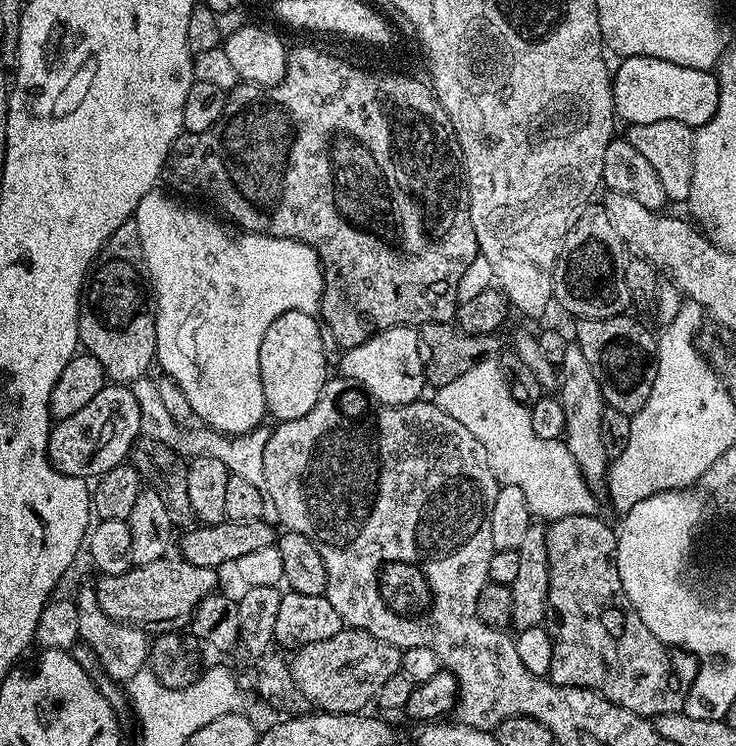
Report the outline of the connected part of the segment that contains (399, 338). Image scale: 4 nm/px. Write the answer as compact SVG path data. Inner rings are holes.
M415 327L391 328L371 336L366 342L347 349L340 360L340 373L348 382L357 380L380 406L397 408L413 404L425 395L424 353L420 351L420 333Z

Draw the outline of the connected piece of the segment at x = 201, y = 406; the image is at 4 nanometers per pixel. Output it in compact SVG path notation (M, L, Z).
M153 190L138 202L135 222L138 226L138 238L142 238L144 261L148 267L148 279L151 291L154 293L154 311L156 314L156 359L160 364L159 371L167 376L173 385L180 387L179 395L193 407L194 413L203 423L216 432L225 434L243 434L259 429L260 419L265 419L264 395L262 394L262 378L260 377L260 363L258 354L262 350L262 338L266 338L266 330L279 316L287 312L305 312L316 316L320 311L322 294L324 293L324 267L320 264L320 256L308 244L286 238L274 238L257 232L246 232L239 226L233 226L223 219L215 220L196 208L187 208L179 199L173 198L167 191Z

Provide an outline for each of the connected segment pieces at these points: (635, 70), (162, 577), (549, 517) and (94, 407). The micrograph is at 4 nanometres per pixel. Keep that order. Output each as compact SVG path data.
M626 56L619 61L620 65L615 65L614 75L612 78L612 97L614 98L614 106L616 107L616 115L625 125L629 124L645 124L646 122L658 122L659 120L673 120L674 122L682 122L687 128L698 129L706 122L710 122L710 118L714 118L714 110L720 101L720 82L719 79L709 70L694 70L690 66L678 66L674 62L666 62L662 58L650 58L649 56Z
M165 558L158 562L135 565L129 568L127 572L117 576L101 575L99 577L100 581L95 581L94 587L98 598L98 606L102 606L102 610L106 610L106 614L110 614L110 618L140 628L146 634L163 634L180 632L191 625L192 616L202 601L217 591L216 576L218 576L218 572L215 568L194 566L190 562L179 558Z
M495 359L480 360L470 370L466 370L462 378L454 378L454 382L435 389L434 395L434 402L438 407L446 410L450 418L462 422L462 426L466 426L466 430L470 430L470 434L474 434L474 438L478 438L478 442L486 446L486 454L490 458L490 466L497 481L501 485L518 486L518 490L526 494L526 506L531 510L533 517L551 522L567 516L591 516L597 511L596 496L592 493L595 491L584 479L578 462L574 462L574 454L570 454L567 443L563 439L547 440L534 434L529 405L516 401L508 385L508 379L504 377L504 369Z
M109 383L97 397L69 418L57 421L48 433L48 461L57 473L92 480L123 463L141 435L141 410L129 385Z

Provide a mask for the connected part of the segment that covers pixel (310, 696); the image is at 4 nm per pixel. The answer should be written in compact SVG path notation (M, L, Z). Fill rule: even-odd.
M341 628L334 638L326 638L322 642L310 642L310 646L295 649L296 656L290 663L290 680L310 703L313 709L321 712L338 712L341 714L360 714L369 703L375 701L376 695L382 690L390 678L390 674L400 671L401 649L394 647L390 642L382 642L382 638L374 638L374 634L364 632L360 628Z

